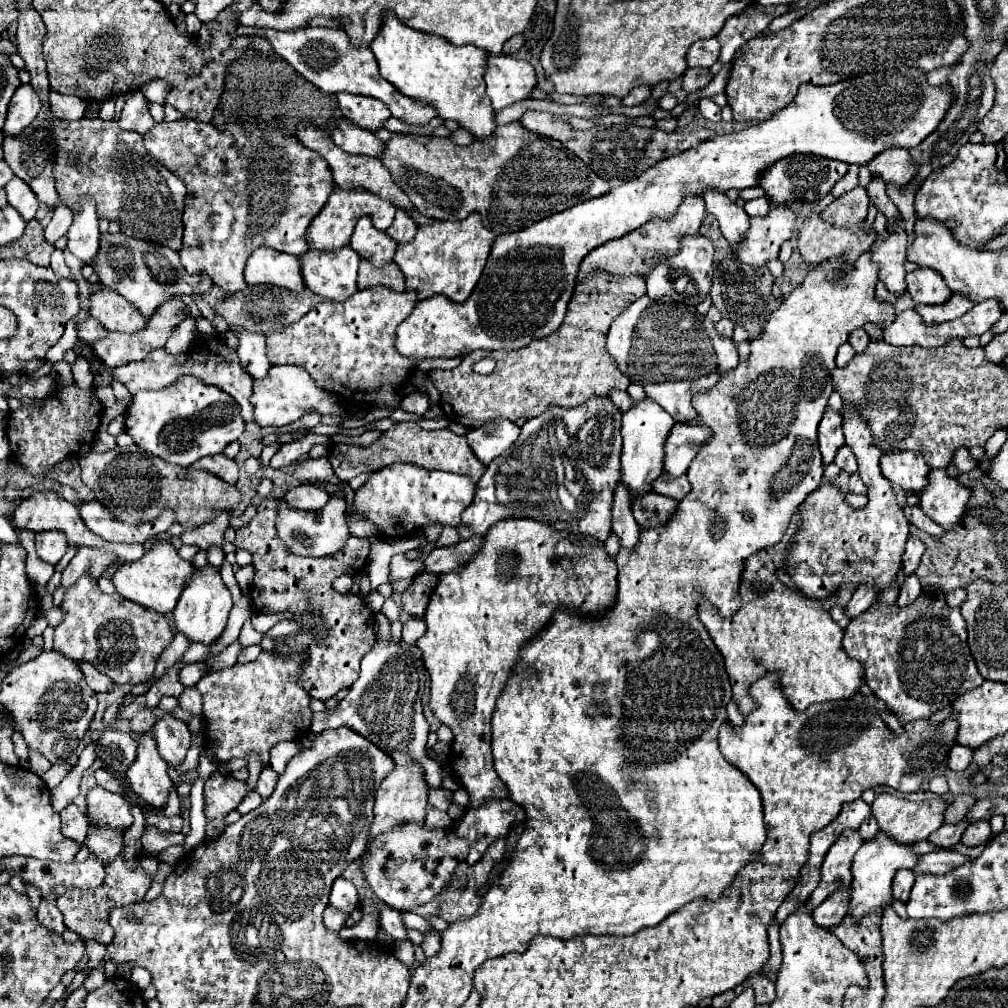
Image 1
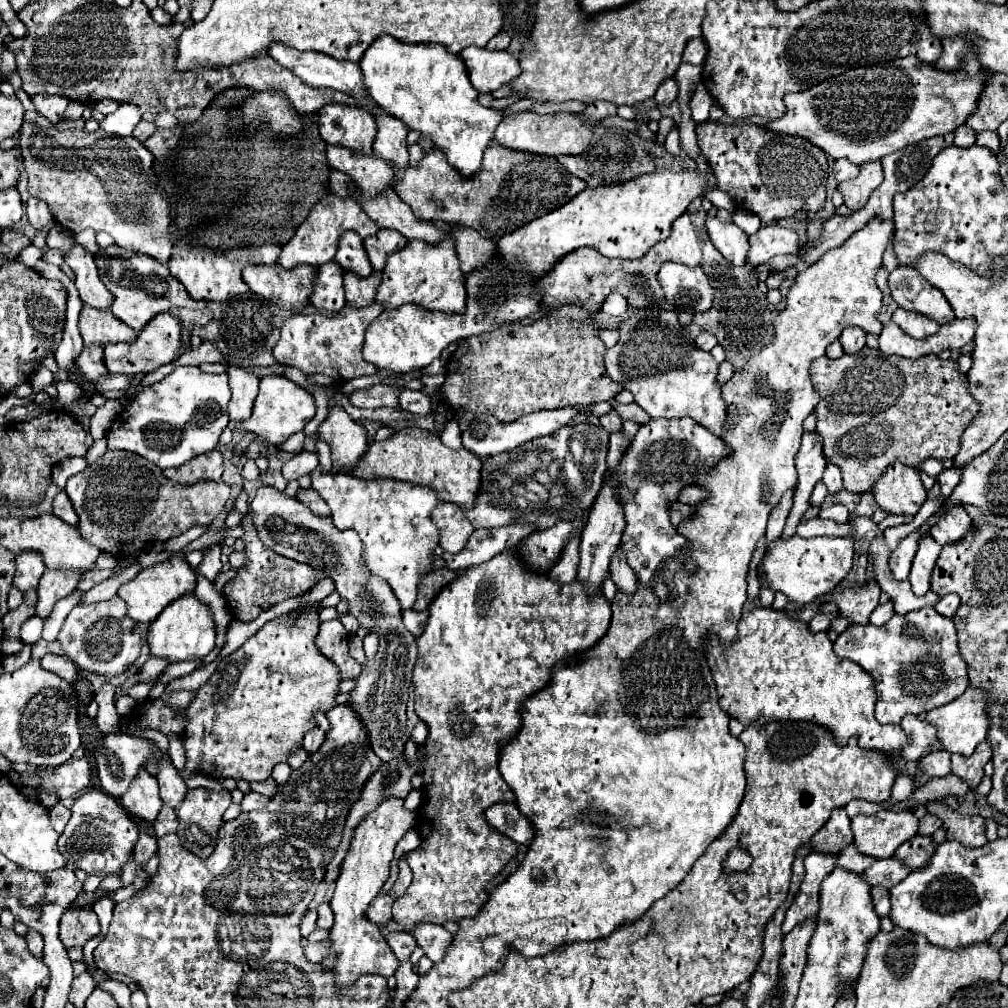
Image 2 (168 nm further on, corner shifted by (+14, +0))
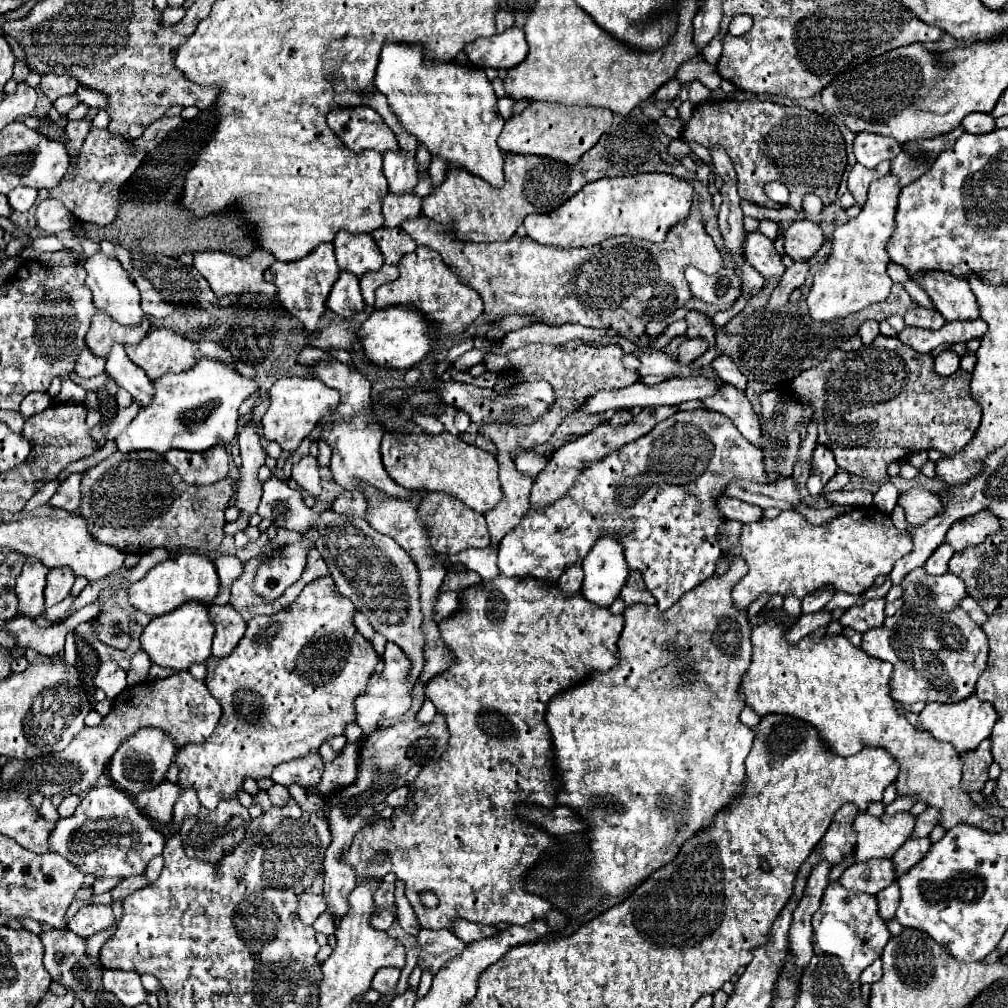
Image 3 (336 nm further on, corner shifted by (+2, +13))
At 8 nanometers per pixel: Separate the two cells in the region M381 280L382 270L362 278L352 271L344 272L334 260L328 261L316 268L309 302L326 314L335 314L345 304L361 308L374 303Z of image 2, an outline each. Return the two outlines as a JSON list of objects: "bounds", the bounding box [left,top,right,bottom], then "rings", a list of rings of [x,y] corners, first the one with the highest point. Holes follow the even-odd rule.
[{"bounds":[309,260,347,314],"rings":[[[334,260],[317,266],[309,302],[326,314],[335,314],[347,304],[344,270]]]},{"bounds":[344,270,382,308],"rings":[[[373,270],[364,278],[352,271],[344,272],[344,291],[347,304],[361,308],[361,306],[374,303],[381,280],[382,270]]]}]

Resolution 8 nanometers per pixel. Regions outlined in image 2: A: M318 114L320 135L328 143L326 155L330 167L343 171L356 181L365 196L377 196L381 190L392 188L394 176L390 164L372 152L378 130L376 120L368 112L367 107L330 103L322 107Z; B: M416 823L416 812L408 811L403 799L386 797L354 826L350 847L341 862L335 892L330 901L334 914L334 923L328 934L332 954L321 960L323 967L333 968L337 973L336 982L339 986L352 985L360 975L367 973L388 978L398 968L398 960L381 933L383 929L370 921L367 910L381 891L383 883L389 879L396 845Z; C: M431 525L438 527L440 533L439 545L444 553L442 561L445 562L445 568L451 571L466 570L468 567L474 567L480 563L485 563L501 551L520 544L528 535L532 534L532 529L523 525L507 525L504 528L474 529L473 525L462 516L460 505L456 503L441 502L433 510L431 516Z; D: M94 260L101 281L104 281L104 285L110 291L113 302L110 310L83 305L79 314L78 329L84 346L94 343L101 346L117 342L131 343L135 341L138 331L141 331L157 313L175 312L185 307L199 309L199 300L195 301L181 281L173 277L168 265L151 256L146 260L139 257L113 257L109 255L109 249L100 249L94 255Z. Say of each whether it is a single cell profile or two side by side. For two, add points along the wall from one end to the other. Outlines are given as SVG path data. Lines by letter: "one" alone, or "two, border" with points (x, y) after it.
A: two, border (328, 144), (342, 144), (354, 151), (371, 152)
B: one
C: two, border (474, 529), (469, 534), (465, 544), (457, 552), (444, 552)
D: two, border (110, 309), (114, 316), (137, 332)

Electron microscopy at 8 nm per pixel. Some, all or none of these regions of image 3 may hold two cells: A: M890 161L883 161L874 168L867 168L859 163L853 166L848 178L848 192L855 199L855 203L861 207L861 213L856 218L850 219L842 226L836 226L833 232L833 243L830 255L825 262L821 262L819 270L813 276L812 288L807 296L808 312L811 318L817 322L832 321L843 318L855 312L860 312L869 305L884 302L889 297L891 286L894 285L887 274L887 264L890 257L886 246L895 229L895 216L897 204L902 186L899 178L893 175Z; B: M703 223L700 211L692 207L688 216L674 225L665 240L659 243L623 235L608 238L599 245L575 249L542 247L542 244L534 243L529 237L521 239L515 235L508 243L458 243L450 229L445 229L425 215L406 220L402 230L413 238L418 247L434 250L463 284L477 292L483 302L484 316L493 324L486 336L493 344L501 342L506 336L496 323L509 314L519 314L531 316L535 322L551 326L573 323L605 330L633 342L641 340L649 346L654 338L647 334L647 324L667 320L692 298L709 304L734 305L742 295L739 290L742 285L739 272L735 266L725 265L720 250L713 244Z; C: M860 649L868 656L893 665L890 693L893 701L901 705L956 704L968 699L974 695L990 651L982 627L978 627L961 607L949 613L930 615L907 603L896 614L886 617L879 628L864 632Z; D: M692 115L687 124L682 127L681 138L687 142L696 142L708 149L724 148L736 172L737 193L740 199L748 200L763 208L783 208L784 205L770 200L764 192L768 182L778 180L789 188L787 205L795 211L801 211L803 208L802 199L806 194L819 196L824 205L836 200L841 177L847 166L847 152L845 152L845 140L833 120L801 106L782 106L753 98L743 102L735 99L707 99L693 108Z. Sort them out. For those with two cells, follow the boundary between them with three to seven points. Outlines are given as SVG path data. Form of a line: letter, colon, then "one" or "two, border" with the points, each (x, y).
A: two, border (889, 171), (869, 185), (866, 200), (862, 207)
B: two, border (725, 265), (715, 274), (706, 274), (694, 266), (688, 266), (683, 275), (693, 297)
C: one
D: one

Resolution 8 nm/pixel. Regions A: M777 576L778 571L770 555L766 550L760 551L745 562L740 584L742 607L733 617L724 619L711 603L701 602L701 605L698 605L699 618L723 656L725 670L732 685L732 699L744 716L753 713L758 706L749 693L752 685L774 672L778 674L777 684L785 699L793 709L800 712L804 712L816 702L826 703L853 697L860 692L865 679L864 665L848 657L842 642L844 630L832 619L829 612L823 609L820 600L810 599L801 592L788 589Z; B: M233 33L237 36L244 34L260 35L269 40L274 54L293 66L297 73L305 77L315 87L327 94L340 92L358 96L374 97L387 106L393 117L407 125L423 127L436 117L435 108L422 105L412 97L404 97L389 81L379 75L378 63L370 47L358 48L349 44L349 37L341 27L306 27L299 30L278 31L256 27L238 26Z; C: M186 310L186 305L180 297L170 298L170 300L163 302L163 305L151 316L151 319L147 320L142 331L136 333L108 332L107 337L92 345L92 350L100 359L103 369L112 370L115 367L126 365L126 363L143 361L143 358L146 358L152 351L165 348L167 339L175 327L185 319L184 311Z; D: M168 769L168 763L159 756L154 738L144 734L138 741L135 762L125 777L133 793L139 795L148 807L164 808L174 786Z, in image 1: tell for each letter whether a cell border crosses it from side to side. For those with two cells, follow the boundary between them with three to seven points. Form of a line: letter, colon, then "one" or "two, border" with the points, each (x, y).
A: one
B: one
C: one
D: one

